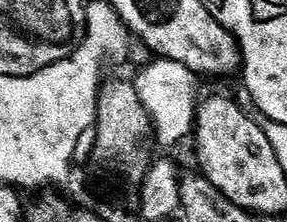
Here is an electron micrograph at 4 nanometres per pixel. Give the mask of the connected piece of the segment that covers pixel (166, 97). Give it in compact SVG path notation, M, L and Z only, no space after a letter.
M151 59L151 62L133 77L133 84L145 111L151 117L153 137L163 145L179 145L192 136L195 127L195 111L199 108L201 92L196 74L181 63Z

